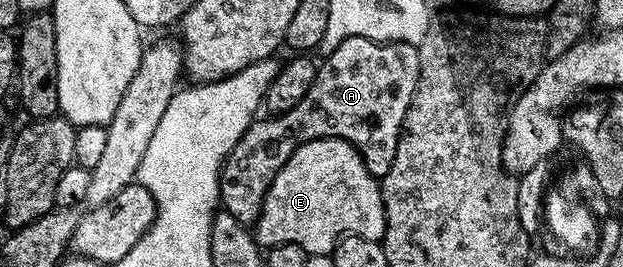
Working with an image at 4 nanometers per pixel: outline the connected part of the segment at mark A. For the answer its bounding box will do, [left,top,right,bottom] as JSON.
[220,37,420,227]

